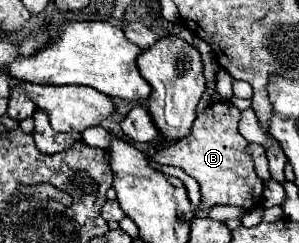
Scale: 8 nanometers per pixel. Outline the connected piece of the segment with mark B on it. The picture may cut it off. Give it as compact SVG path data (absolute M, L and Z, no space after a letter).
M213 102L201 112L191 128L189 140L179 140L175 144L159 150L153 160L159 164L169 164L181 168L185 174L193 176L201 186L201 206L195 210L197 218L207 216L207 210L217 204L231 204L241 208L255 208L261 204L263 180L255 174L253 160L247 154L247 140L237 132L239 110L229 102Z

